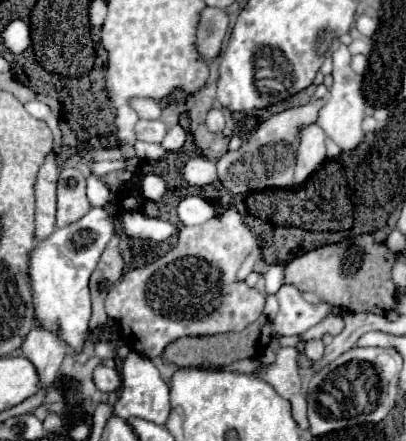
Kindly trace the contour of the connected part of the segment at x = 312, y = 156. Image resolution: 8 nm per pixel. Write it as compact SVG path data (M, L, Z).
M314 123L306 125L298 131L298 151L296 151L296 173L294 173L294 185L302 185L318 165L326 159L326 147L324 147L326 133Z

